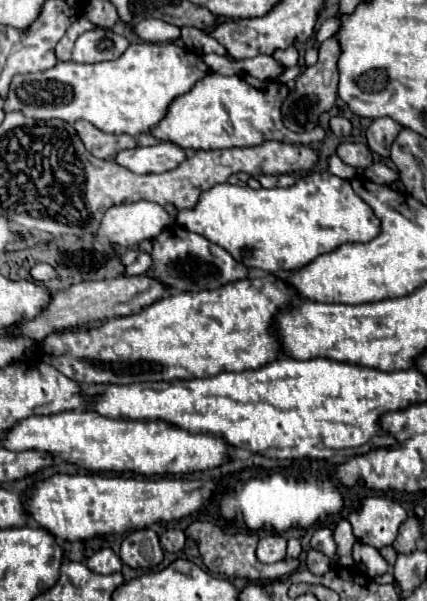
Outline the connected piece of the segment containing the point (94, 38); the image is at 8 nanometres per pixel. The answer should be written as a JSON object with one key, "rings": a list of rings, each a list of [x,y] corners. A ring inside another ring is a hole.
{"rings":[[[90,30],[76,40],[72,50],[72,60],[78,64],[108,62],[122,56],[126,48],[128,48],[128,40],[124,36],[106,30]]]}

